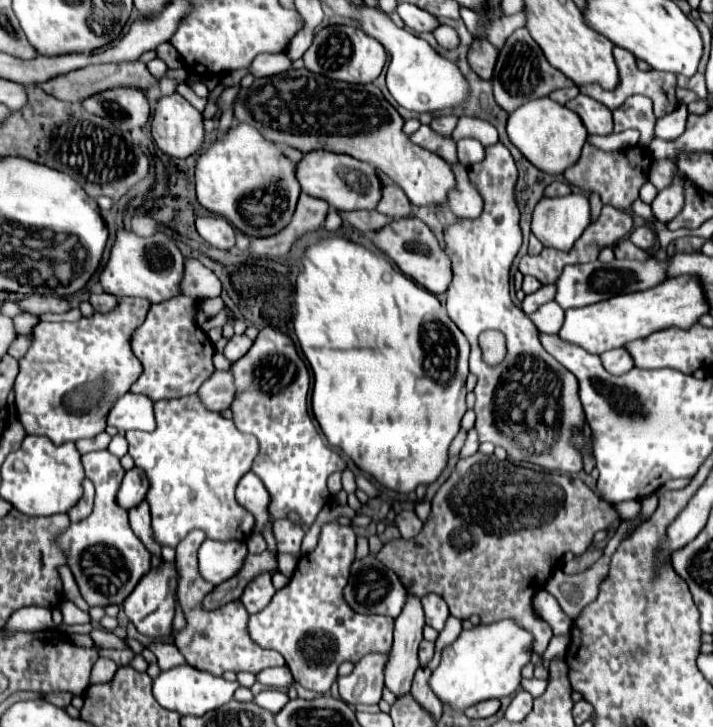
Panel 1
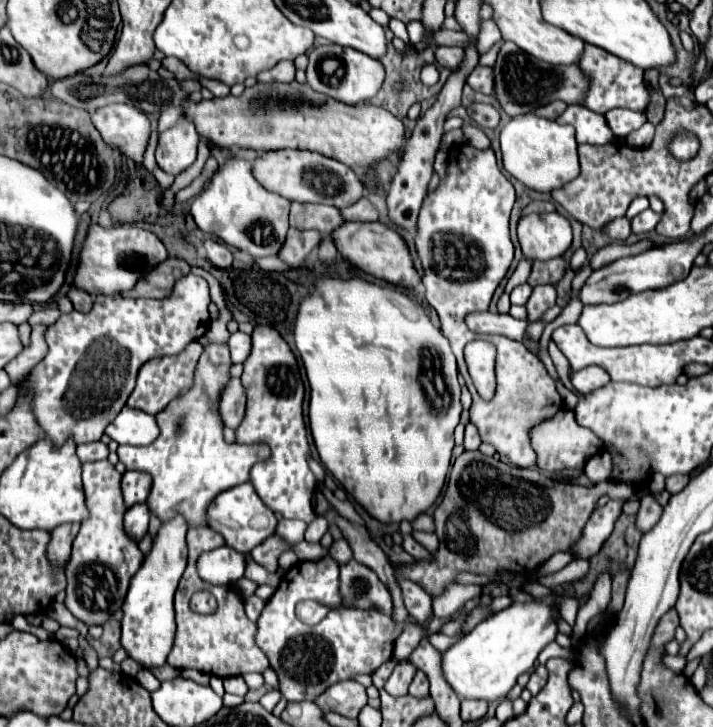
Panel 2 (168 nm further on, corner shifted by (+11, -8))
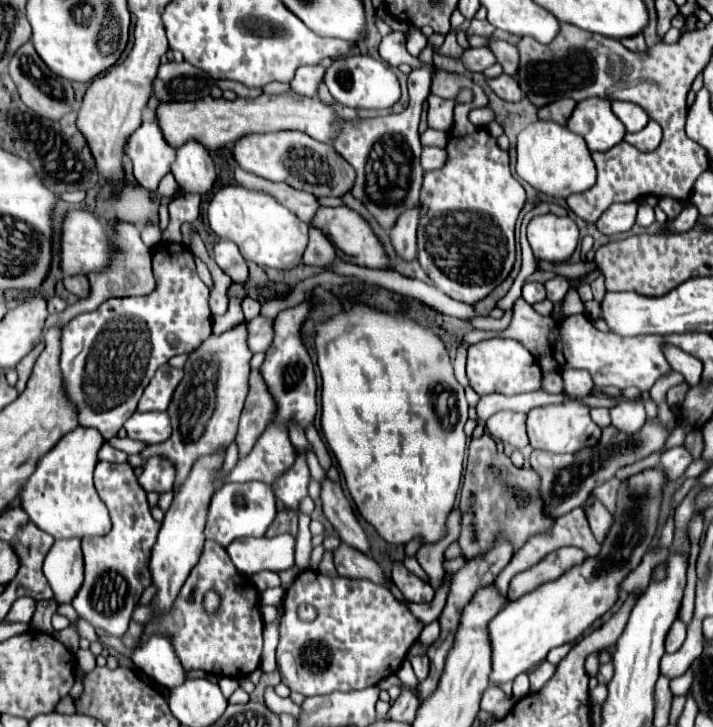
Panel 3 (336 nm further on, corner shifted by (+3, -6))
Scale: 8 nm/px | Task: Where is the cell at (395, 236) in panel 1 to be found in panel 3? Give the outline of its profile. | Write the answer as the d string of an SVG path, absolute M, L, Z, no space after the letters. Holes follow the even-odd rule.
M320 207L312 227L320 229L328 241L334 245L336 255L348 263L356 263L360 267L368 267L368 269L390 269L390 257L384 251L384 245L380 243L380 239L376 237L376 233L372 231L372 227L368 225L368 221L364 217L360 217L356 211L348 209L348 207Z

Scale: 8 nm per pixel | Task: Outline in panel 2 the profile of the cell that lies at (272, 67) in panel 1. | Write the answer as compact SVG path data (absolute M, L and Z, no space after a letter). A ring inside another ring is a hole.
M280 61L280 65L276 65L274 69L260 73L258 81L264 81L264 83L274 83L274 81L292 83L294 81L294 75L296 75L294 63L292 61Z

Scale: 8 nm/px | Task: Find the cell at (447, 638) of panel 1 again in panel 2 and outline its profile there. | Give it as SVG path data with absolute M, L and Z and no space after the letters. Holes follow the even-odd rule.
M450 583L444 587L444 591L440 595L434 597L434 615L436 617L448 617L454 611L458 611L464 601L472 599L474 595L482 593L482 589L478 585L458 585L458 583Z

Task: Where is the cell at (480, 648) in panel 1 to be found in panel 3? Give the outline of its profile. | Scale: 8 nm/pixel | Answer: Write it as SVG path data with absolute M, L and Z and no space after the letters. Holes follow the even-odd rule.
M646 469L630 477L618 489L618 511L608 539L602 543L602 553L596 559L586 559L584 565L572 567L562 577L536 587L534 591L510 601L490 621L490 647L492 671L490 685L514 681L520 673L528 673L542 663L550 649L568 641L576 641L596 619L600 619L618 599L618 585L648 551L656 531L658 503L664 487L662 469Z

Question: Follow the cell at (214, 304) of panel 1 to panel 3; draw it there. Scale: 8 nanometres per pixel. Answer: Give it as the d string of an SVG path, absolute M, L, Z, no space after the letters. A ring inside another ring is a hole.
M158 243L152 247L152 263L154 277L158 289L144 297L124 297L124 299L108 299L96 311L76 315L62 329L62 355L60 355L60 371L64 381L64 393L68 401L78 409L78 423L82 427L94 427L108 441L116 437L118 429L124 425L128 415L136 411L138 399L144 387L154 377L156 369L168 363L174 355L190 353L196 349L208 335L212 335L212 313L208 305L210 291L200 281L196 273L196 263L186 245Z

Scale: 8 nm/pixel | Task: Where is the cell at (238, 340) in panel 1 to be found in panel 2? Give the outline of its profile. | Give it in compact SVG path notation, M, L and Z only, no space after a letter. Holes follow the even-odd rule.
M236 331L228 339L228 347L230 347L230 353L232 353L232 361L244 363L246 357L250 355L250 351L252 351L252 339L250 339L250 335Z

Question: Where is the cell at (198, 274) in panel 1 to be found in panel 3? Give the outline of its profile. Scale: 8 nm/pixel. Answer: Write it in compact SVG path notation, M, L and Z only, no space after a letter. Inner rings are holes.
M118 223L116 229L118 229L118 233L116 233L118 251L116 251L116 257L112 261L112 267L108 267L102 273L90 275L88 277L90 279L90 295L86 299L80 299L76 305L68 307L66 311L62 311L58 315L50 315L46 319L46 329L54 327L54 325L64 327L72 317L76 317L78 313L84 313L84 311L94 311L106 299L112 299L112 297L132 297L132 295L148 295L148 293L152 293L156 289L156 279L154 279L154 273L152 273L152 255L150 255L150 249L142 243L138 227L130 225L130 223Z

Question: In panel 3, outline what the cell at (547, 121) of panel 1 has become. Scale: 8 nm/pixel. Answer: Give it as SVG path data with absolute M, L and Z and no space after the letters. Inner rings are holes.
M534 121L526 125L518 133L518 161L516 161L516 173L520 179L528 181L534 189L556 197L566 199L572 193L582 193L590 189L596 181L596 167L590 157L590 151L586 147L584 137L572 133L568 127L558 125L554 121Z

